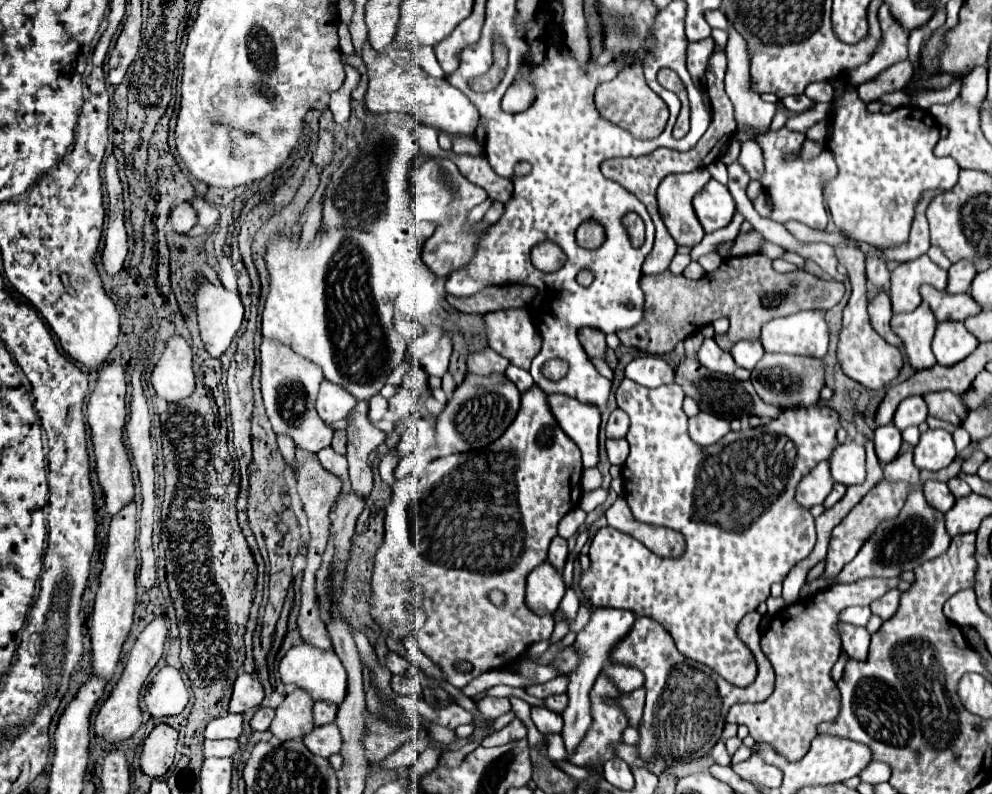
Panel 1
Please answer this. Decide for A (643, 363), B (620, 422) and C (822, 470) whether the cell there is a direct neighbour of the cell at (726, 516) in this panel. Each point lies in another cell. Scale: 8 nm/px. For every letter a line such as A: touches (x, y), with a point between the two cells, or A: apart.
A: touches (648, 386)
B: touches (628, 417)
C: touches (799, 482)

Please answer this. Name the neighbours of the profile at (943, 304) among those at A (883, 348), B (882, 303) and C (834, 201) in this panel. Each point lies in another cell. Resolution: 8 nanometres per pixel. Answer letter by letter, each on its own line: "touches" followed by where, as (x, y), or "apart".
A: apart
B: apart
C: apart

